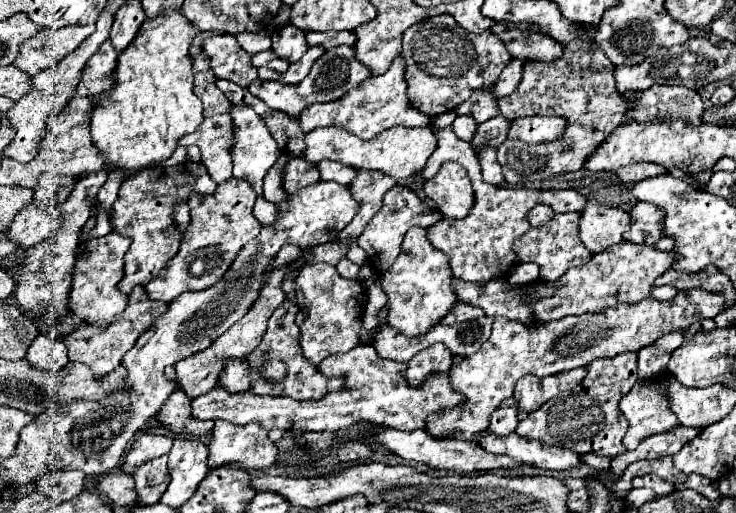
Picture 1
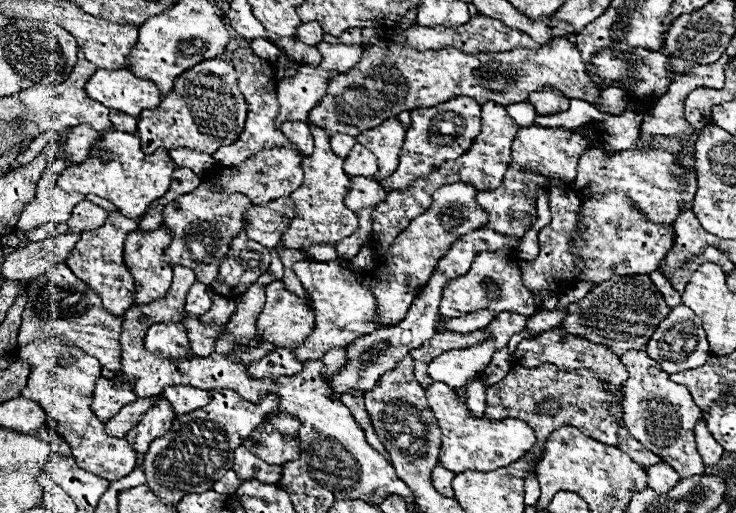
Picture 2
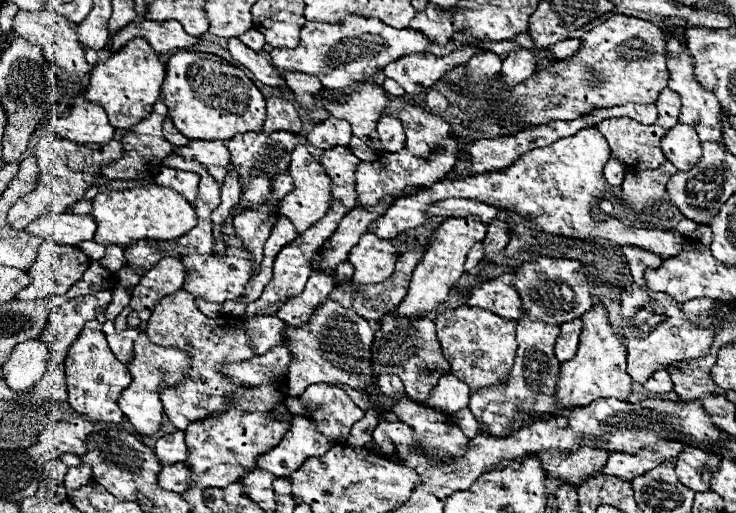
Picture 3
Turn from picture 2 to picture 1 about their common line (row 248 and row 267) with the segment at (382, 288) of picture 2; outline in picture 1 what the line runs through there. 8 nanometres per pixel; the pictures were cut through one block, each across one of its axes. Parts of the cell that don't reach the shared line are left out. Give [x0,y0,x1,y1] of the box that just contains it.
[380,226,456,336]

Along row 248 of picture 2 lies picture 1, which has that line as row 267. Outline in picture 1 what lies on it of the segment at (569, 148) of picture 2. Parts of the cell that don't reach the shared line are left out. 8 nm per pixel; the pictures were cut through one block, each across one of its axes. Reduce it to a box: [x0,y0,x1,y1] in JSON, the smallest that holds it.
[422,128,586,282]

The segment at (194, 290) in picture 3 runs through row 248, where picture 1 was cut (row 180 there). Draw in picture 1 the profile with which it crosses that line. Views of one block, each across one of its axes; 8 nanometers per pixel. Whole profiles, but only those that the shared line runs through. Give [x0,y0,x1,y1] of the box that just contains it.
[146,178,260,304]

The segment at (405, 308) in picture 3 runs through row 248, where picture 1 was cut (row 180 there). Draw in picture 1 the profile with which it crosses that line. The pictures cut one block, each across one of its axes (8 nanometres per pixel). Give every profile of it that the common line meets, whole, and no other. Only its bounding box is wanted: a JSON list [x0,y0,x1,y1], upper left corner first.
[424,162,474,218]

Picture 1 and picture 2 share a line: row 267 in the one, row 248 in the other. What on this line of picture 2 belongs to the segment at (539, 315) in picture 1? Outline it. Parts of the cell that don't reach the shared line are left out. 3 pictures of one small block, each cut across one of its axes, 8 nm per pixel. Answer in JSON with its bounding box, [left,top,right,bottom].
[576,192,674,284]

